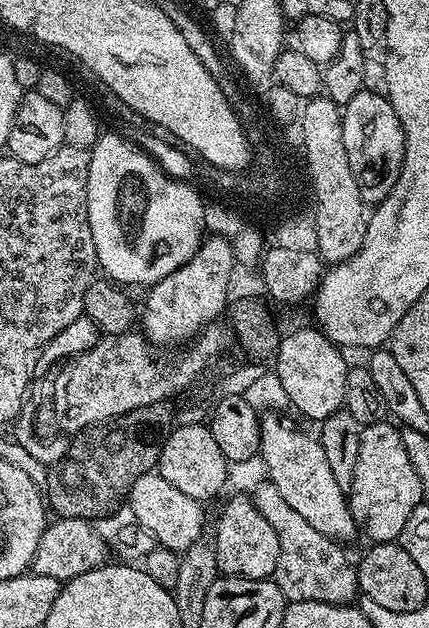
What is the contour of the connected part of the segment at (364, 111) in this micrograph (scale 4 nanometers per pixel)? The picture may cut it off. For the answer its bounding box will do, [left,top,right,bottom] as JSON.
[341,91,405,202]

